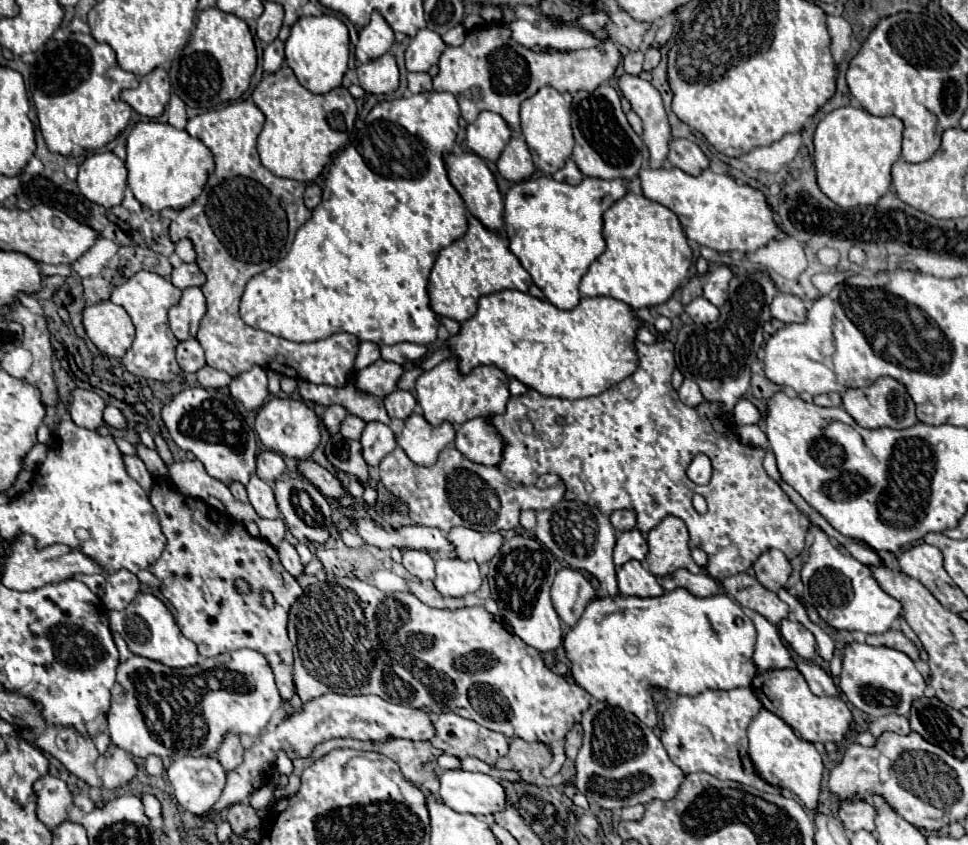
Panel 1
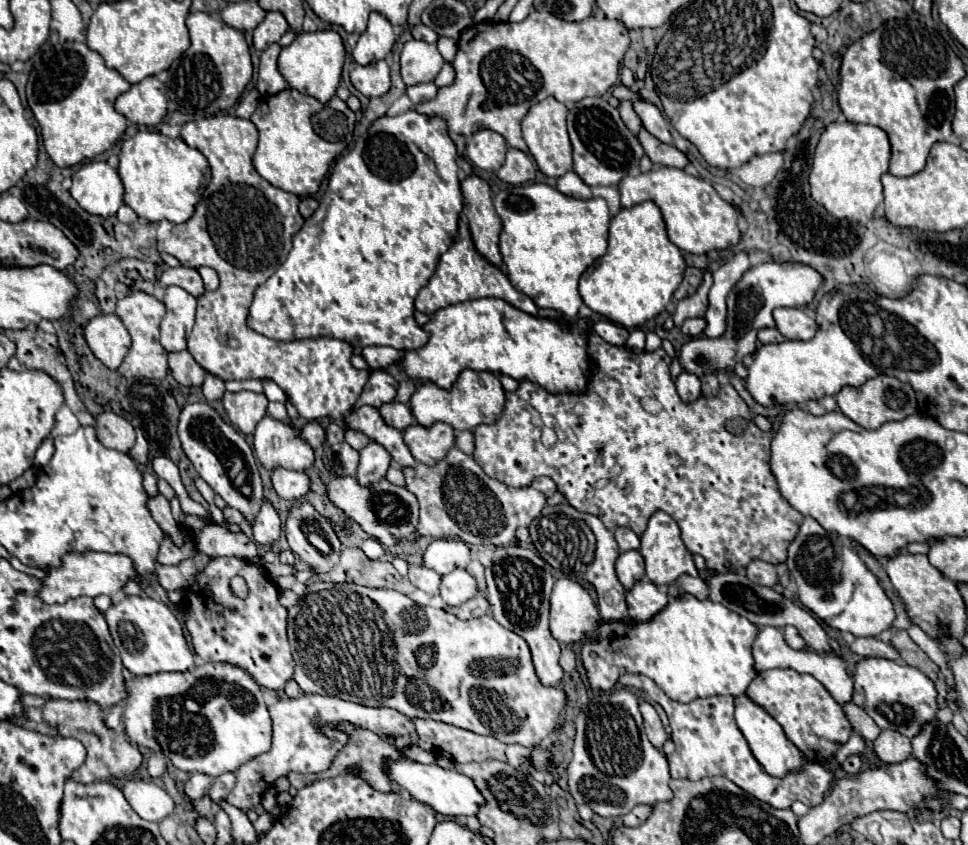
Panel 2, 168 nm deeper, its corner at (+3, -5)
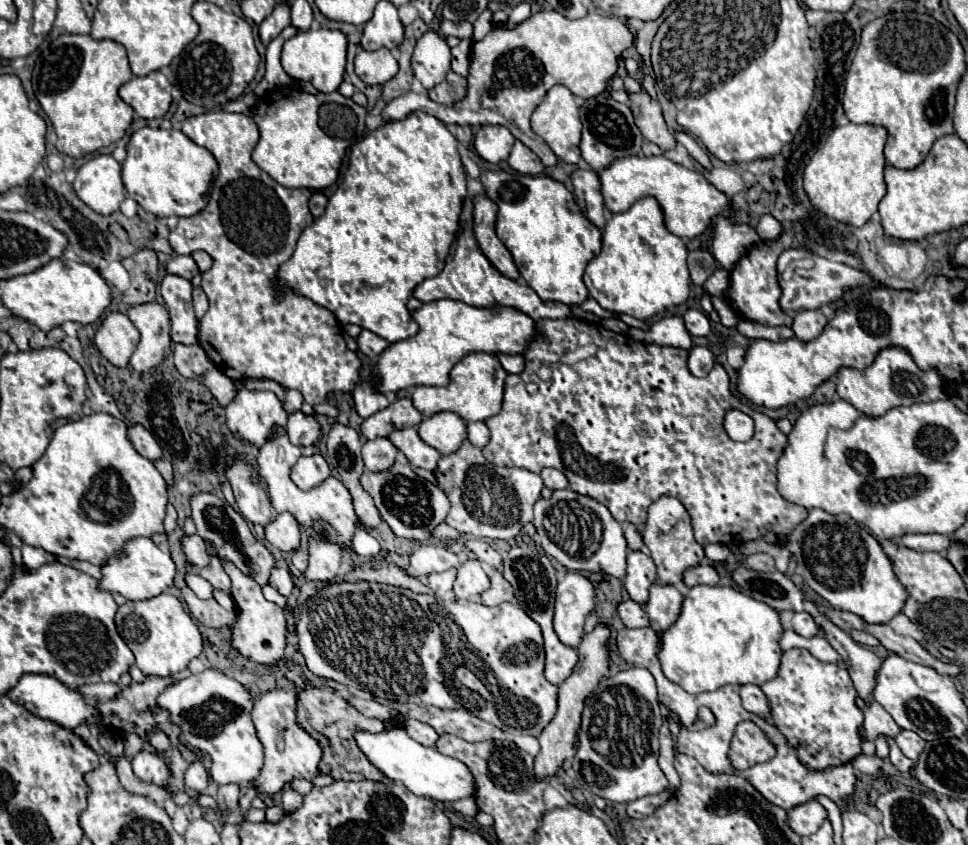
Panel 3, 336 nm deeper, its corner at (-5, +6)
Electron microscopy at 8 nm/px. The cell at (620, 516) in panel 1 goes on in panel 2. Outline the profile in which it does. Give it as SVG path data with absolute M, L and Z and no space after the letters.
M616 528L614 530L614 536L616 536L616 542L620 546L620 550L634 550L634 548L640 548L640 538L630 530L630 528Z

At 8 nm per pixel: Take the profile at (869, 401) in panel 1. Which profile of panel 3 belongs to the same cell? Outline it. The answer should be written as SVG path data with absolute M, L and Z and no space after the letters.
M898 345L882 349L874 363L866 369L852 369L852 367L840 367L836 373L836 385L838 385L838 395L852 403L858 411L870 417L884 415L892 407L898 405L912 405L914 401L938 401L946 399L944 391L944 377L940 377L938 369L920 369L914 361L912 355L906 349L900 349Z

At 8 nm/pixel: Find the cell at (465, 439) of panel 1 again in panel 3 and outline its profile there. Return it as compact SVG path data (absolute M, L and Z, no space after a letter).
M476 421L476 423L468 423L468 441L472 445L476 445L478 449L482 449L486 443L488 443L488 427L482 423L482 421Z

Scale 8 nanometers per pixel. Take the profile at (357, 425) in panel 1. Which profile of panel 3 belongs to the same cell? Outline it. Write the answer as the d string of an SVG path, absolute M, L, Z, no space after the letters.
M404 397L396 399L392 405L378 411L376 415L368 417L360 429L366 439L378 439L378 437L388 437L396 429L416 427L422 419L424 419L422 413L418 413L412 401Z

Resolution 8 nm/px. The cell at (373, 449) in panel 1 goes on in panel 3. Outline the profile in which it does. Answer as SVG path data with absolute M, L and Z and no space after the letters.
M374 439L366 441L362 447L362 459L368 471L380 473L388 471L394 465L398 449L390 443L390 439Z

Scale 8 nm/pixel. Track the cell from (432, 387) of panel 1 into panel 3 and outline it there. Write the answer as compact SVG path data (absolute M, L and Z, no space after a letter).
M470 353L450 371L448 387L416 387L412 393L412 403L424 417L430 417L440 411L452 411L458 413L464 421L486 421L488 417L500 411L504 379L506 371L502 369L496 355Z

